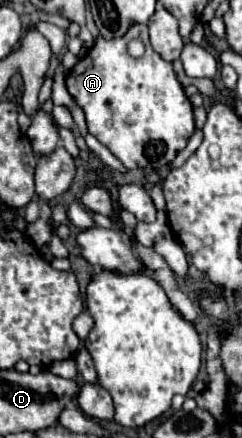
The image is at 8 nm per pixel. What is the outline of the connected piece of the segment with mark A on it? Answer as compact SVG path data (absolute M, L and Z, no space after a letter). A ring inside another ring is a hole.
M131 24L131 28L121 38L95 38L93 48L87 52L85 58L81 58L67 74L65 78L67 92L71 94L73 102L83 110L87 130L109 148L113 156L117 156L125 168L141 168L141 170L157 170L161 166L167 166L177 152L181 152L187 146L187 140L191 138L195 130L193 122L193 106L189 98L183 92L183 86L179 84L173 66L159 58L155 50L149 44L149 34L145 24ZM137 38L145 44L145 54L141 58L133 58L127 52L127 44Z

